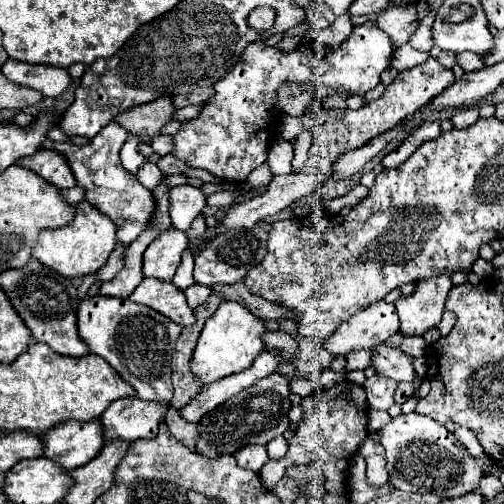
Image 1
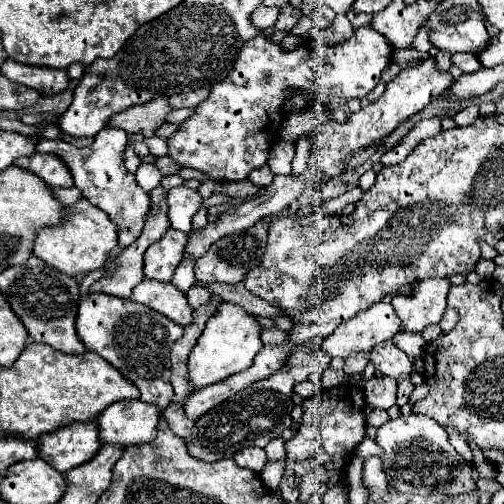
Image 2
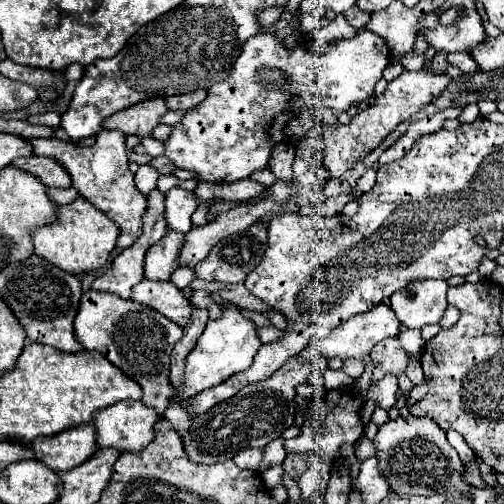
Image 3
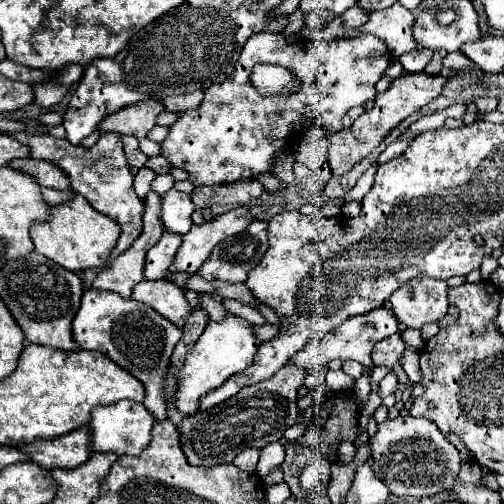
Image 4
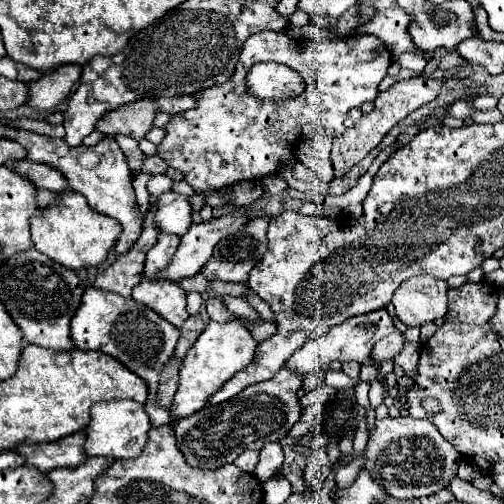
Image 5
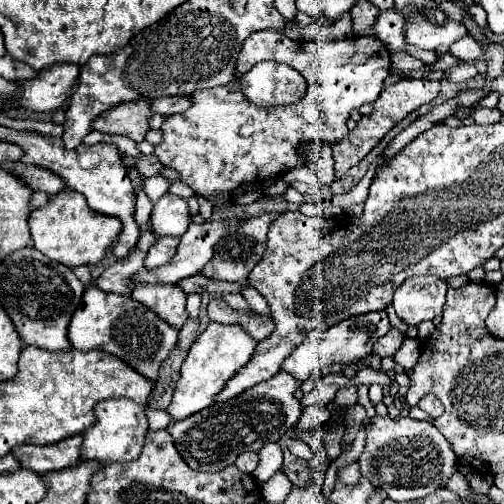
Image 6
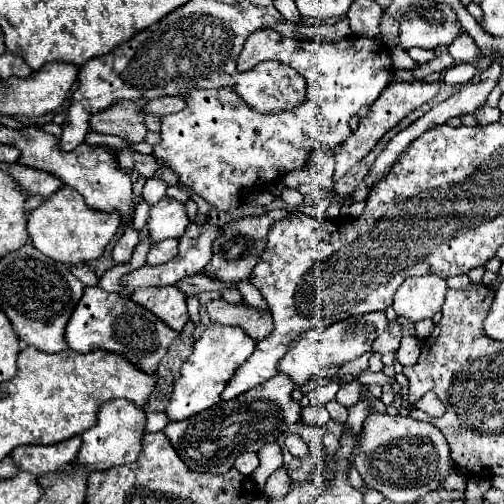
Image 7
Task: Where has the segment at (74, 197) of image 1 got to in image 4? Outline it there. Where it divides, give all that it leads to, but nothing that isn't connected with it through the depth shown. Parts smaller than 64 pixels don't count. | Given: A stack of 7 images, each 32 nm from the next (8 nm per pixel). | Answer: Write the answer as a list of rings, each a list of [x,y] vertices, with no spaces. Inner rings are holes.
[[[44,188],[42,190],[42,196],[48,200],[48,204],[50,206],[55,206],[61,203],[66,202],[74,195],[72,190],[67,191],[59,191],[55,190],[54,188]]]

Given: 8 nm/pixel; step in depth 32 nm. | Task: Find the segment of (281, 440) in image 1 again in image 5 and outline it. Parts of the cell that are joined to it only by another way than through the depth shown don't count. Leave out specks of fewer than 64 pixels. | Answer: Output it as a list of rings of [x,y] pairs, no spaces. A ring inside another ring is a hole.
[[[280,442],[266,444],[266,446],[260,450],[260,462],[258,462],[254,474],[264,482],[264,480],[268,480],[276,470],[280,470],[282,462],[284,462],[282,444],[280,444]]]

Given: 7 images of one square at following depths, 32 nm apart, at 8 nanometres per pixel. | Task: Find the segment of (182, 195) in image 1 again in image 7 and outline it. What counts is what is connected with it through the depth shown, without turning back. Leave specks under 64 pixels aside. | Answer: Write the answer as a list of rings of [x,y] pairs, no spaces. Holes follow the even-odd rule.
[[[164,196],[150,210],[148,234],[152,244],[156,244],[166,238],[180,238],[186,232],[188,224],[190,220],[186,216],[186,204],[170,196]]]

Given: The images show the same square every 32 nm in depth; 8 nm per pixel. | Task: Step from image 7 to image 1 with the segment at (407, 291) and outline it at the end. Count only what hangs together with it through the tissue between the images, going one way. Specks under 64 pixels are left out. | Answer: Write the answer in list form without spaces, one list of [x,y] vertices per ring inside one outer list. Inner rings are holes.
[[[444,272],[428,280],[420,280],[414,294],[396,302],[396,312],[400,316],[400,336],[422,336],[440,322],[444,300],[452,288],[450,276],[452,272]]]

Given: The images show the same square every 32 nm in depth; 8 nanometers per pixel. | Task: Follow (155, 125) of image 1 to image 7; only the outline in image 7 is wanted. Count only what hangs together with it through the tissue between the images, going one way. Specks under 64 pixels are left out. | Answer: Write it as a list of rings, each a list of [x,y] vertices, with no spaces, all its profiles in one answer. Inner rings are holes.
[[[122,100],[120,104],[112,104],[112,108],[98,112],[90,120],[90,128],[100,134],[114,134],[130,142],[142,142],[148,132],[144,124],[146,112],[142,108],[144,102]]]

